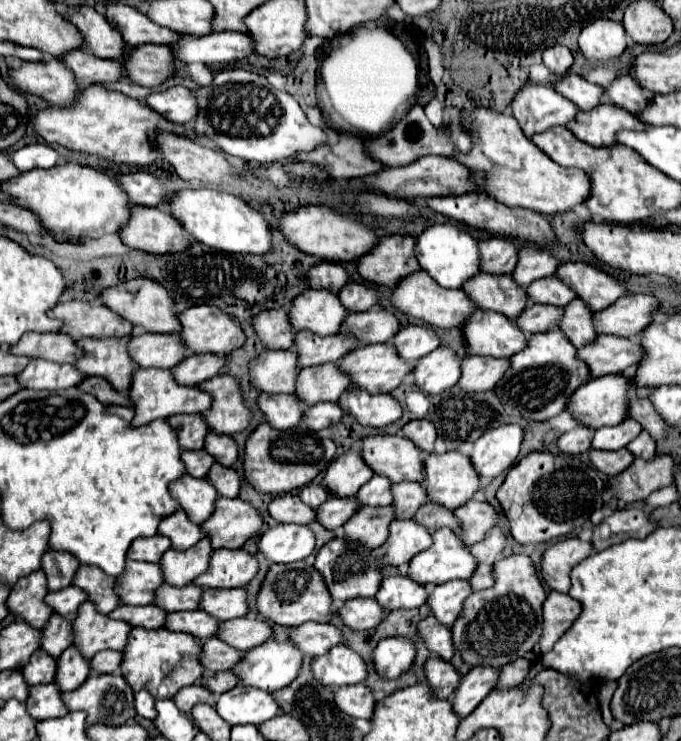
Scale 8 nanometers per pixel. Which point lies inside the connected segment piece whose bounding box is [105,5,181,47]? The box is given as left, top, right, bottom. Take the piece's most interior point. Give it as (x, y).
(137, 29)

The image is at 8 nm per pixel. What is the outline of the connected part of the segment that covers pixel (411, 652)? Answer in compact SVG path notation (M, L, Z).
M403 637L381 639L373 651L373 669L381 679L397 679L411 667L415 659L415 645Z

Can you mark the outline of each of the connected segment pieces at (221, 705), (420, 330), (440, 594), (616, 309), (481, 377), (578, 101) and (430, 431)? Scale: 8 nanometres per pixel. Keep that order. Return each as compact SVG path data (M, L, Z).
M239 685L219 695L215 709L229 725L261 725L279 713L271 693Z
M407 325L395 333L391 343L401 359L405 359L407 363L415 363L415 359L439 347L439 337L425 325Z
M451 581L437 585L431 595L427 595L427 605L431 609L431 615L441 623L451 627L451 623L459 617L459 611L463 609L463 599L471 595L469 581Z
M623 295L607 309L595 313L595 331L597 335L635 339L653 321L657 309L659 303L653 295Z
M465 357L461 361L461 377L459 387L463 391L487 391L493 389L495 383L503 377L503 371L507 371L507 359L495 359L495 357Z
M567 75L557 83L557 91L571 99L575 105L579 105L579 109L589 111L593 107L597 107L603 101L605 95L605 87L589 83L585 77L581 75Z
M419 419L419 421L409 421L405 427L401 427L403 435L407 439L411 439L421 451L425 453L431 453L433 451L433 443L435 443L435 437L437 437L437 431L433 427L431 421L427 419Z

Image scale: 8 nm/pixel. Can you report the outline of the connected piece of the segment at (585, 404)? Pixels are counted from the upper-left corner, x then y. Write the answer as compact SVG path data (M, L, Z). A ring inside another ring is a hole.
M623 375L591 379L569 397L565 409L589 429L619 425L627 417L629 389L631 383Z

